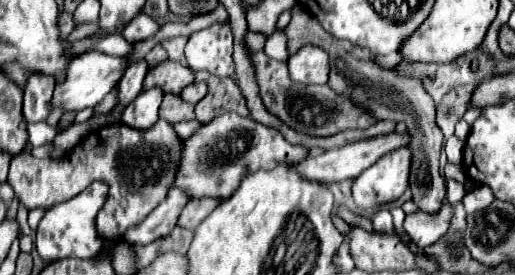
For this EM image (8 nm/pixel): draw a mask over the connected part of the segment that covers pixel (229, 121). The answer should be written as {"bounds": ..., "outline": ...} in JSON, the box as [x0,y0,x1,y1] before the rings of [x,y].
{"bounds":[172,113,306,201],"outline":[[[224,113],[220,117],[214,117],[210,123],[202,125],[192,137],[184,139],[184,149],[180,155],[180,169],[176,169],[176,181],[172,187],[188,193],[188,199],[200,199],[200,197],[214,197],[218,201],[226,201],[232,197],[232,193],[238,189],[238,183],[244,175],[254,173],[258,169],[274,169],[278,163],[286,161],[302,161],[306,157],[304,147],[290,145],[276,129],[256,123],[250,117],[240,117],[238,113]]]}

